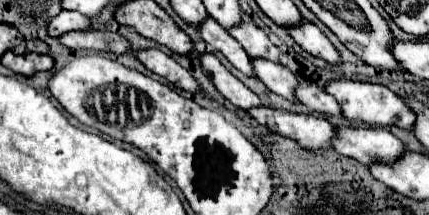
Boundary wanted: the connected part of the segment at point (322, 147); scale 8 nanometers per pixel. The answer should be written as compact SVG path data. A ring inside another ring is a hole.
M263 105L249 111L249 115L261 125L269 125L273 133L289 137L297 141L303 149L313 153L329 151L331 141L335 139L335 129L327 119L319 115L297 115L297 113L269 109Z

